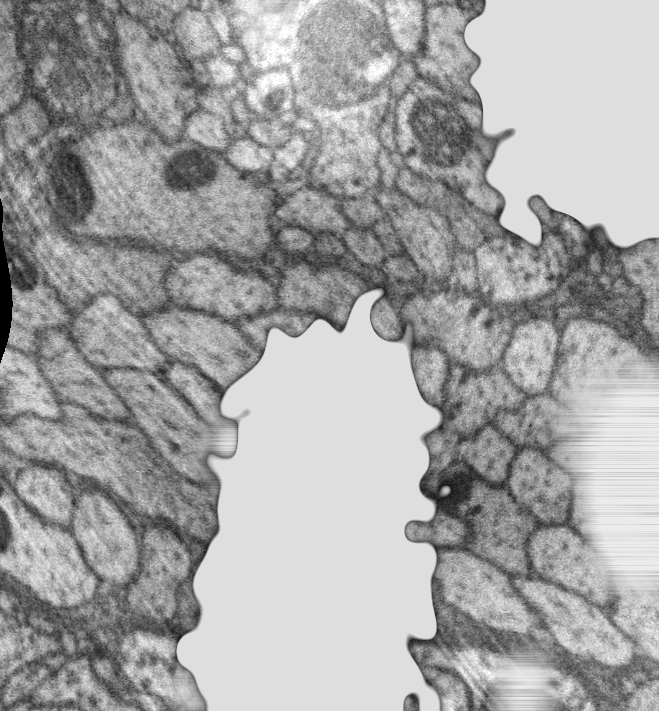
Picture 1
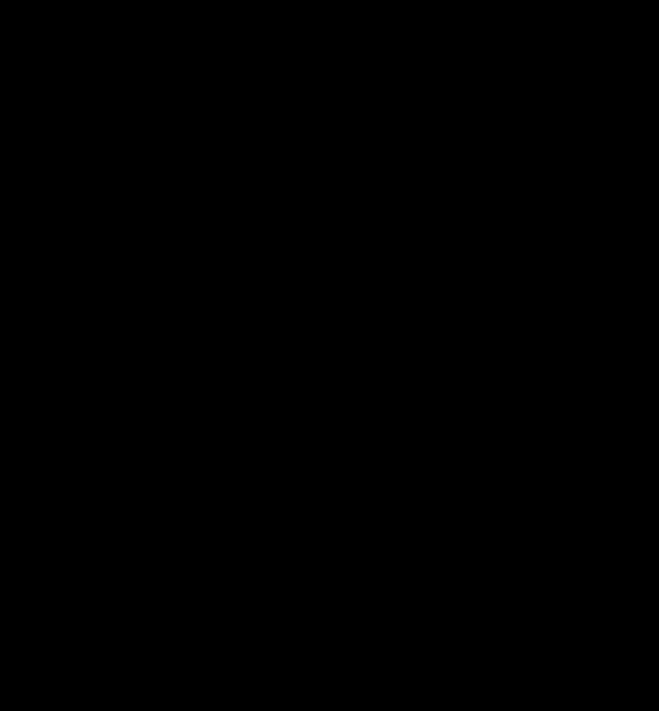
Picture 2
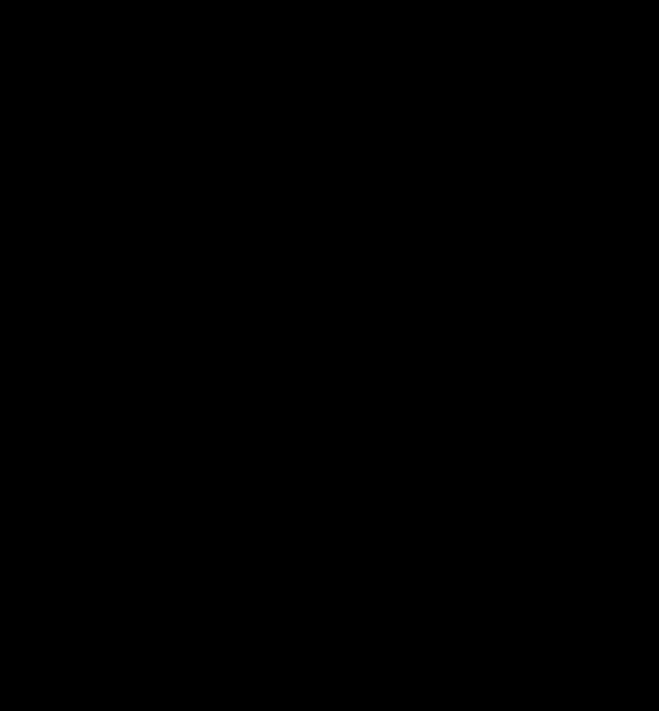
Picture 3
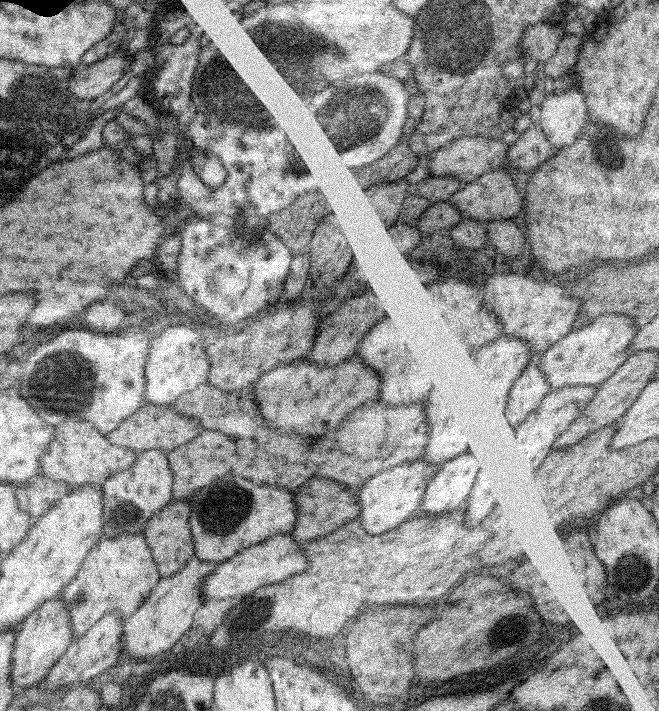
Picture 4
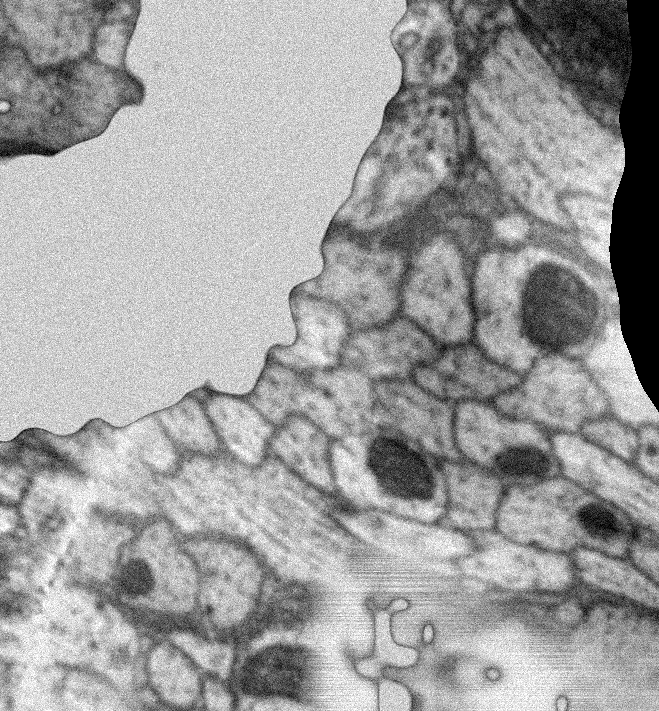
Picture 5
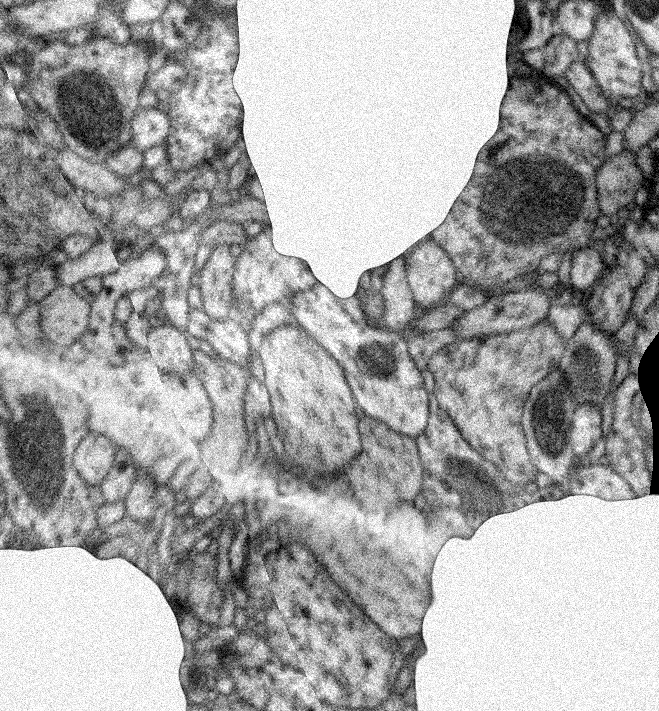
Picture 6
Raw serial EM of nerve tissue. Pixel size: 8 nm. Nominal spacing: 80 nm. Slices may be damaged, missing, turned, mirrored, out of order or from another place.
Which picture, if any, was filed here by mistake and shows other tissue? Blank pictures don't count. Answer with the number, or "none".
6

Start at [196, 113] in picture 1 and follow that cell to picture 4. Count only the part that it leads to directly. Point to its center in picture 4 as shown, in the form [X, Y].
[563, 116]

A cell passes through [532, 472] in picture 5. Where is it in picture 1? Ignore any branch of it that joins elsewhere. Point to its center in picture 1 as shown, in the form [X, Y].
[546, 489]

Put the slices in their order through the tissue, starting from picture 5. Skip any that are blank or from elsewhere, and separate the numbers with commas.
5, 4, 1

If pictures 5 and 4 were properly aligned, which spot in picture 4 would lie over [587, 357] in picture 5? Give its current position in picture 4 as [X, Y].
[39, 431]

